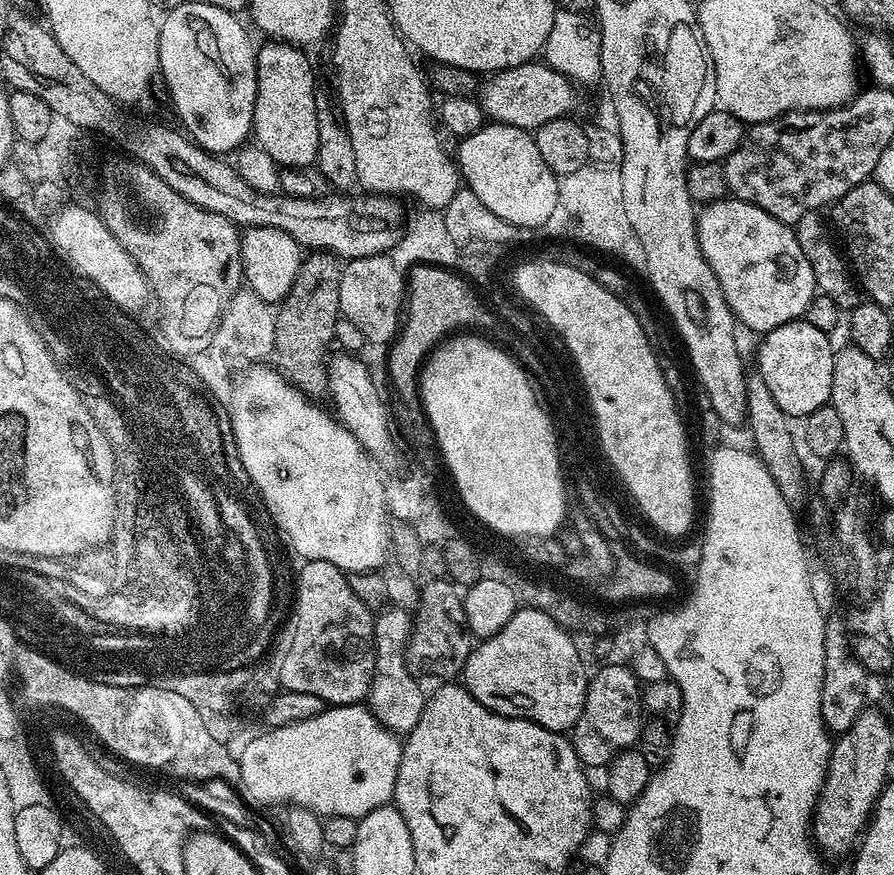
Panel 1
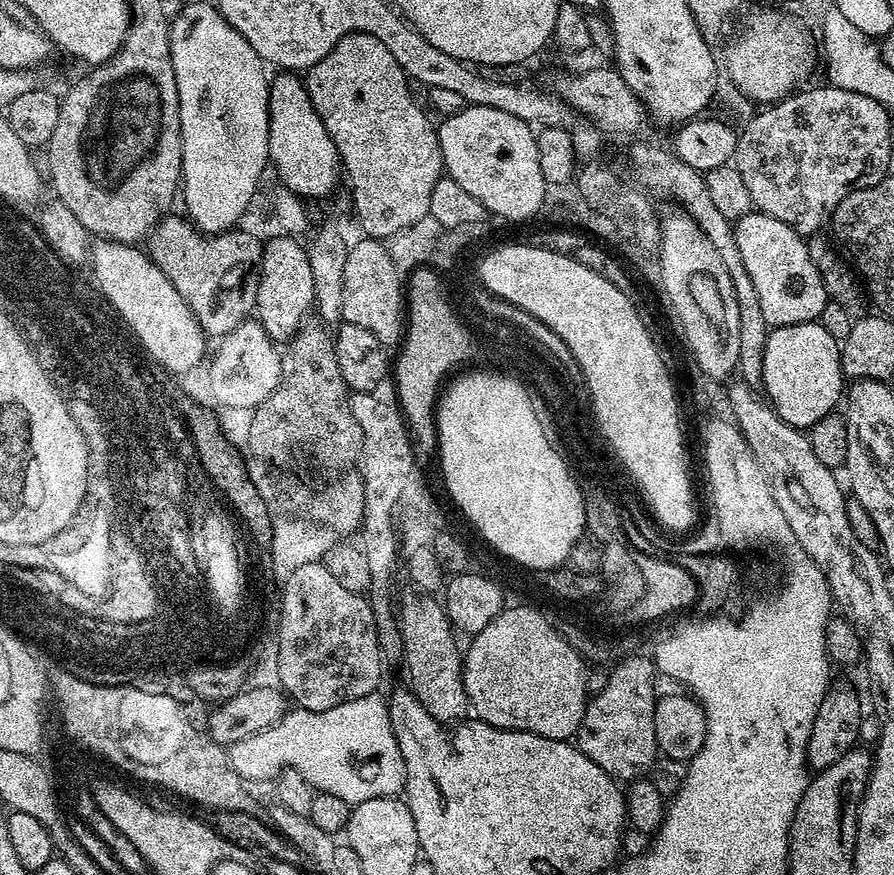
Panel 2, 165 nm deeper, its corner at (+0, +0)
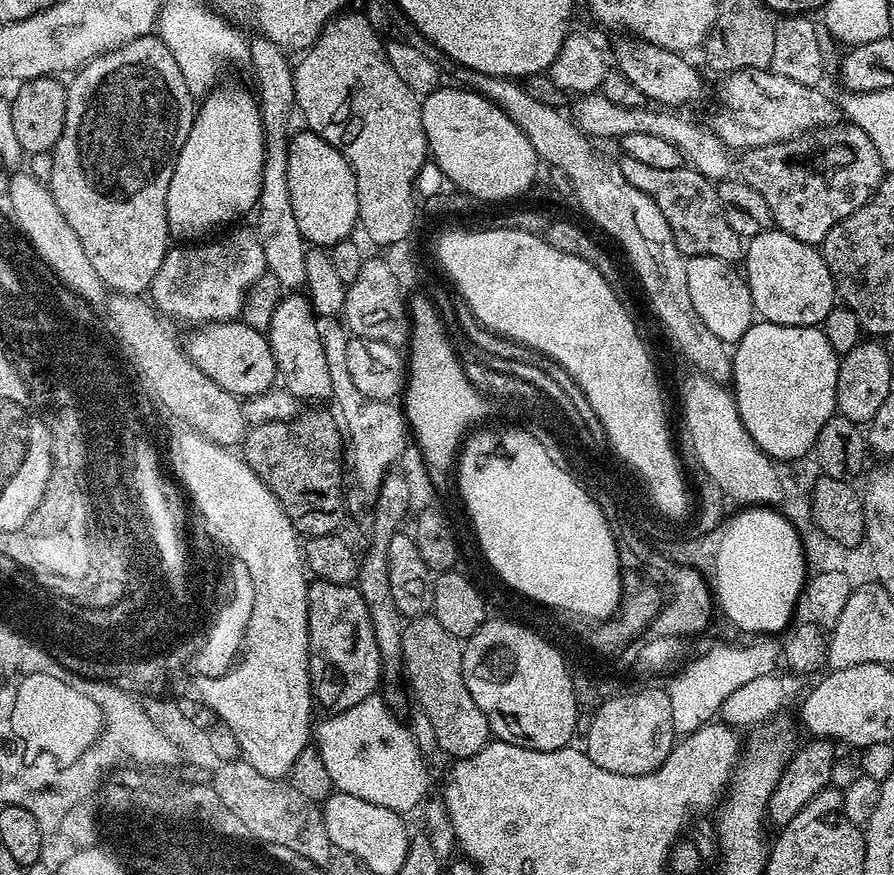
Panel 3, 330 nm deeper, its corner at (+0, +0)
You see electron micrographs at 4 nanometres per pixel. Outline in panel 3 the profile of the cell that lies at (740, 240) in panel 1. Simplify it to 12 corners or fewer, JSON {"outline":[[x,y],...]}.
{"outline":[[769,230],[742,272],[761,321],[820,326],[837,303],[821,249]]}

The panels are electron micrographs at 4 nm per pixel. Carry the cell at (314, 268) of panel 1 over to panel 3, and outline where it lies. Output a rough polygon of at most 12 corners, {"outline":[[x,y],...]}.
{"outline":[[337,417],[257,424],[244,461],[297,533],[339,533],[346,440]]}

